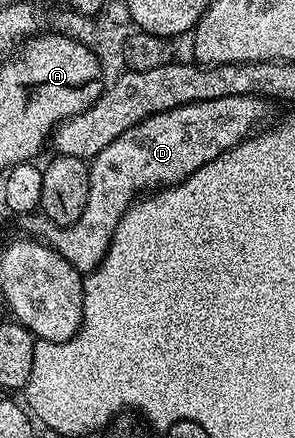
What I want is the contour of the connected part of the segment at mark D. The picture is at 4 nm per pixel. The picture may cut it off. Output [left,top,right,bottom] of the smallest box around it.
[27,95,273,275]

